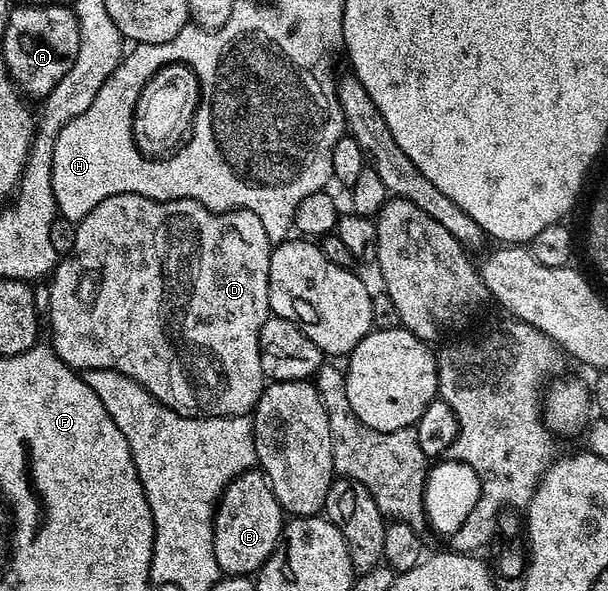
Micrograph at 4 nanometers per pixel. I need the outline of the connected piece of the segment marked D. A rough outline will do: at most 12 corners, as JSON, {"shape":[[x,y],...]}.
{"shape":[[123,192],[50,338],[189,418],[264,389],[260,216]]}

